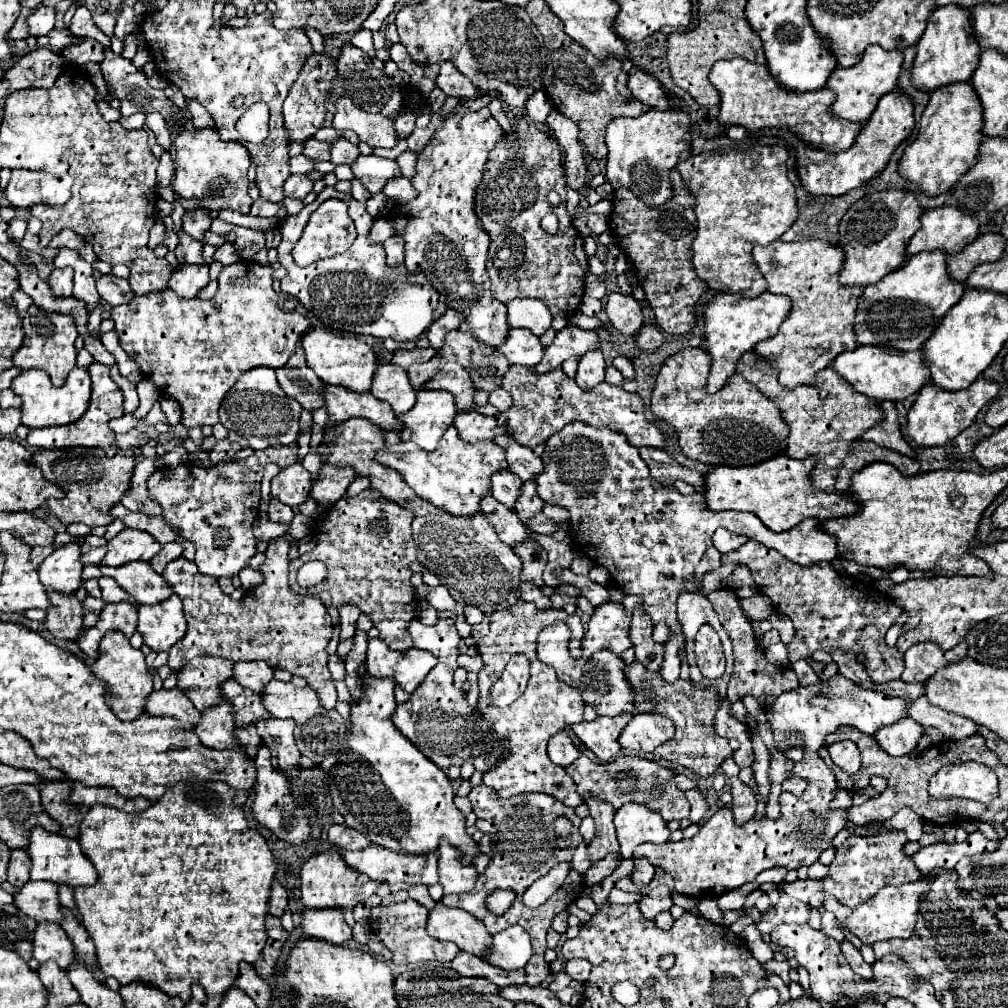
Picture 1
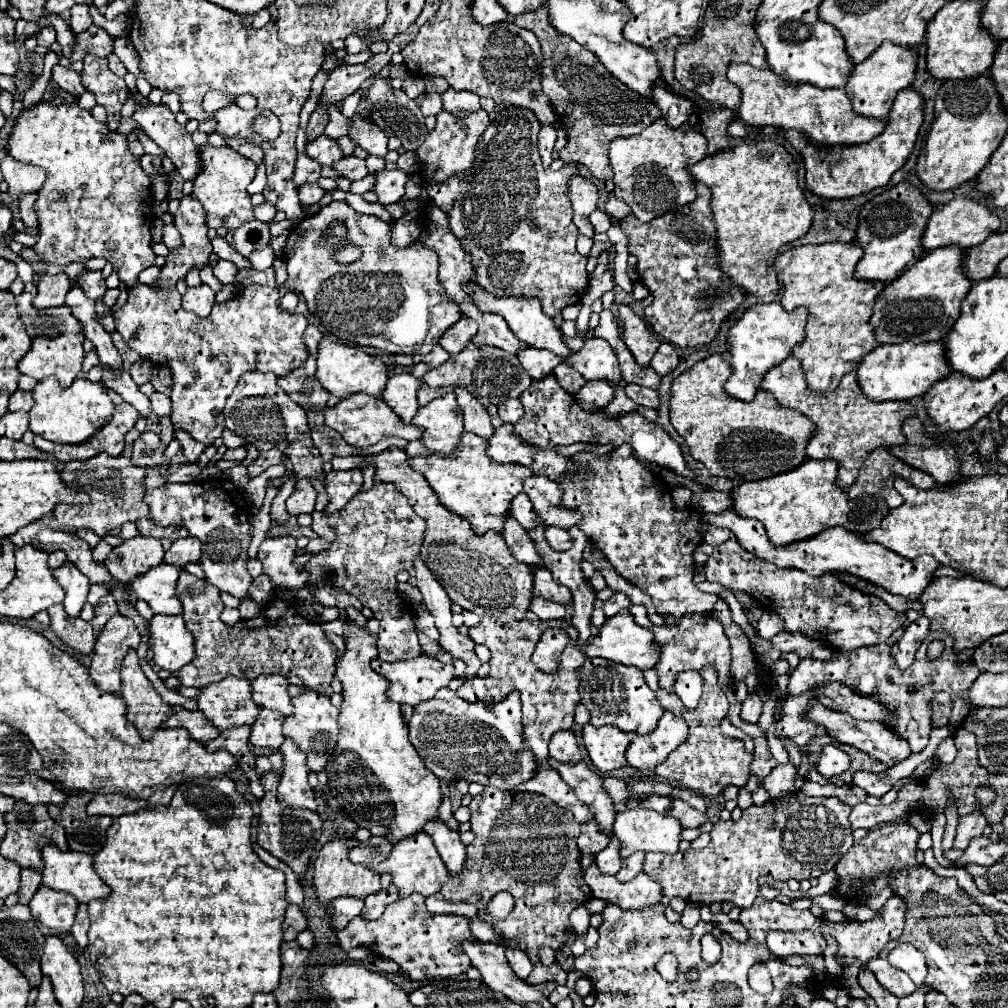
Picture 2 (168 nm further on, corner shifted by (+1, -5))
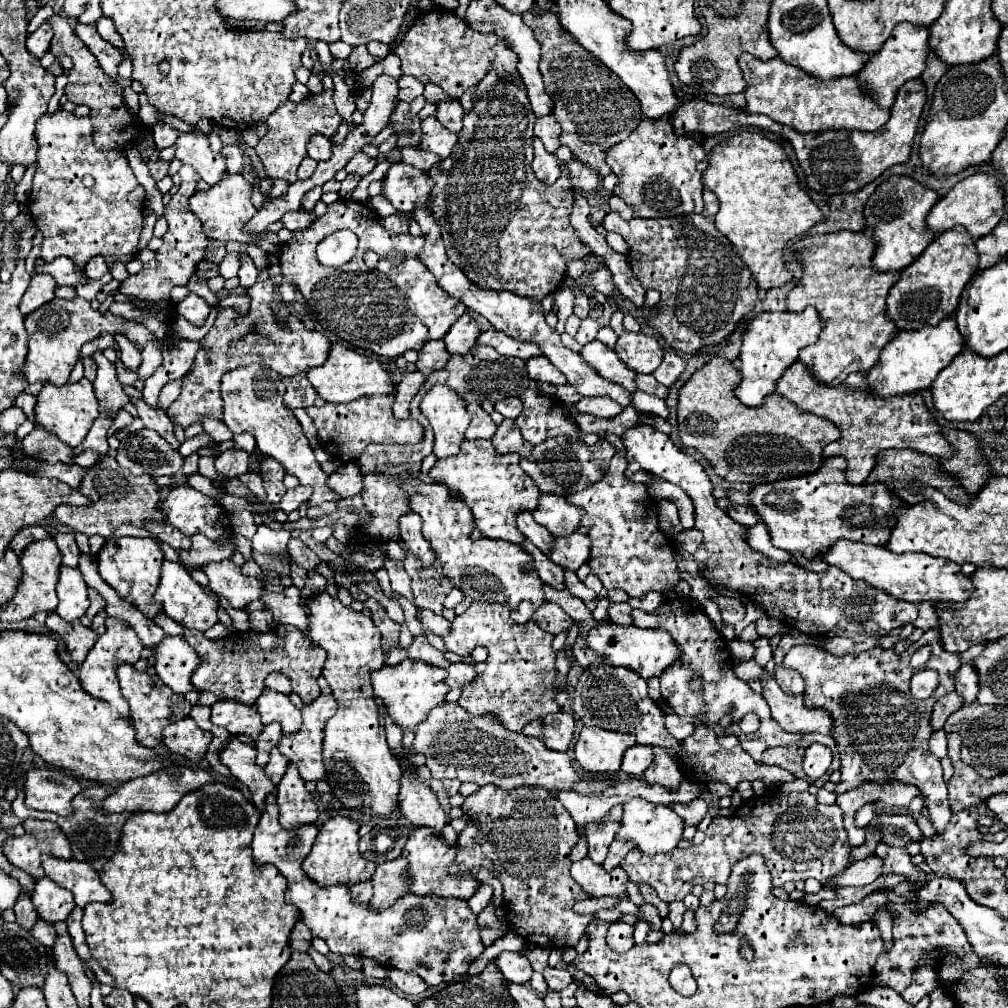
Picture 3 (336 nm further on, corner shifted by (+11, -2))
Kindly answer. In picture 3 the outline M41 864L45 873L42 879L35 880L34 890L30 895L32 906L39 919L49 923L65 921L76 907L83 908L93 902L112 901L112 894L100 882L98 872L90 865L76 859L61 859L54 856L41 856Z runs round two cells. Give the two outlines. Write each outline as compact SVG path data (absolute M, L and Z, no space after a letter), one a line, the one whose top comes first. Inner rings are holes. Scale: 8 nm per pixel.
M41 856L45 876L72 893L77 907L83 908L93 902L112 901L112 894L100 882L98 872L90 865L76 859L61 859L54 856Z
M47 876L35 880L30 898L39 919L52 924L65 921L70 912L77 907L72 893Z

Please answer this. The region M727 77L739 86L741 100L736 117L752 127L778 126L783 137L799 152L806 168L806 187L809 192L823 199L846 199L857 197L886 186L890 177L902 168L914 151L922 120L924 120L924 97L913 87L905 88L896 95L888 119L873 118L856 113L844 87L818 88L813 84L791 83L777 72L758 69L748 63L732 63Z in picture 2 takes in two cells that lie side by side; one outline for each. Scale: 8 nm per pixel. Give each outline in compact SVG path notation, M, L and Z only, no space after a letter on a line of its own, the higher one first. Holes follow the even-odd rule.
M732 63L727 77L739 86L741 100L736 117L752 127L778 126L778 131L795 130L819 145L854 145L879 136L887 126L887 119L856 113L844 87L818 88L813 84L791 83L777 72L758 69L748 63Z
M913 87L898 92L884 131L862 144L819 145L795 130L785 130L781 134L799 152L804 161L805 184L809 192L823 199L857 197L880 186L886 186L890 177L908 161L924 120L924 102L922 94Z

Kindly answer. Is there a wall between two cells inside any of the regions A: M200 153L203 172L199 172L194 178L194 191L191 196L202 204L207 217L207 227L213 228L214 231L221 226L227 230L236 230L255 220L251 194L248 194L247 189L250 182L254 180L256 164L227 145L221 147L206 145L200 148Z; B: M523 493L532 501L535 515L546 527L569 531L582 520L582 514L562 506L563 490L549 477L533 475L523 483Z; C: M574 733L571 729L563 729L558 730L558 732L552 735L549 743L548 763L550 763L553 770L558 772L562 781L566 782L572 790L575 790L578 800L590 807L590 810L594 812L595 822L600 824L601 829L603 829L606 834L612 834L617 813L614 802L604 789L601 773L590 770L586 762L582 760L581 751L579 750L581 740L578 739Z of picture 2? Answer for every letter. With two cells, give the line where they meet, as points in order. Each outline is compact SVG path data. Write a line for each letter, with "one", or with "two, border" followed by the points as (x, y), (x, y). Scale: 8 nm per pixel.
A: one
B: one
C: two, border (549, 757), (553, 757), (560, 762), (571, 763), (581, 759)

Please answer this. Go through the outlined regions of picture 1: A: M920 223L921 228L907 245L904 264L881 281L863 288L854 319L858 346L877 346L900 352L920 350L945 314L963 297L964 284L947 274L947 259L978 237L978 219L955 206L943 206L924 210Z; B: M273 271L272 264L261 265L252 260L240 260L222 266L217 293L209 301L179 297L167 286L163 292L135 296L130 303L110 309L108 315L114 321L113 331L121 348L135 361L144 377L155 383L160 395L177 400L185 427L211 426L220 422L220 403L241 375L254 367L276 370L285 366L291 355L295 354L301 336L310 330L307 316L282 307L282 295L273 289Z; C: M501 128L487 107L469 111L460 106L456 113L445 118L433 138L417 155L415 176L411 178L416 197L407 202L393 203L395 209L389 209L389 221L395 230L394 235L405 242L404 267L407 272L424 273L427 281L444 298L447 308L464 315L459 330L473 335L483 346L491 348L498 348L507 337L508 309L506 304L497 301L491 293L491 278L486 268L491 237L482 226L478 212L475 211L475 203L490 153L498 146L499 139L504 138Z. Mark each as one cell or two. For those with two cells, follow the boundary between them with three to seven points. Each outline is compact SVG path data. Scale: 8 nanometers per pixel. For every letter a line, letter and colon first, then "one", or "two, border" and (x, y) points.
A: two, border (948, 255), (938, 249), (917, 252), (906, 258)
B: one
C: one

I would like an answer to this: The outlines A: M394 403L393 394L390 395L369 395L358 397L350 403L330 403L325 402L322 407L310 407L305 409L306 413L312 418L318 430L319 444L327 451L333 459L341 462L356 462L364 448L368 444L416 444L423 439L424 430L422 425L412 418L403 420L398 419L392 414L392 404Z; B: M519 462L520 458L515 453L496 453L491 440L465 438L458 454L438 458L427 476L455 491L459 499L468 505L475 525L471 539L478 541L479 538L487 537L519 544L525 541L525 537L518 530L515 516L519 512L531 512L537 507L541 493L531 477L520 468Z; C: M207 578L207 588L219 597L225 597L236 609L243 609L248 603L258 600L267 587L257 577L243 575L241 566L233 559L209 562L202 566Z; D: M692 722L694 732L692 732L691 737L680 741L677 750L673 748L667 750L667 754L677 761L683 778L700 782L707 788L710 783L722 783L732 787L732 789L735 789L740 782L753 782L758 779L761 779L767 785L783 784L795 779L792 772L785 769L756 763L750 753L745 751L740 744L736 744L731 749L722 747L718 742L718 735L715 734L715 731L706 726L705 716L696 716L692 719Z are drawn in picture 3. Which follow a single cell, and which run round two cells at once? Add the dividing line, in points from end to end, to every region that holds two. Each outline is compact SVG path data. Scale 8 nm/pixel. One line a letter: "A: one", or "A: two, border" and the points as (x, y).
A: one
B: one
C: one
D: one

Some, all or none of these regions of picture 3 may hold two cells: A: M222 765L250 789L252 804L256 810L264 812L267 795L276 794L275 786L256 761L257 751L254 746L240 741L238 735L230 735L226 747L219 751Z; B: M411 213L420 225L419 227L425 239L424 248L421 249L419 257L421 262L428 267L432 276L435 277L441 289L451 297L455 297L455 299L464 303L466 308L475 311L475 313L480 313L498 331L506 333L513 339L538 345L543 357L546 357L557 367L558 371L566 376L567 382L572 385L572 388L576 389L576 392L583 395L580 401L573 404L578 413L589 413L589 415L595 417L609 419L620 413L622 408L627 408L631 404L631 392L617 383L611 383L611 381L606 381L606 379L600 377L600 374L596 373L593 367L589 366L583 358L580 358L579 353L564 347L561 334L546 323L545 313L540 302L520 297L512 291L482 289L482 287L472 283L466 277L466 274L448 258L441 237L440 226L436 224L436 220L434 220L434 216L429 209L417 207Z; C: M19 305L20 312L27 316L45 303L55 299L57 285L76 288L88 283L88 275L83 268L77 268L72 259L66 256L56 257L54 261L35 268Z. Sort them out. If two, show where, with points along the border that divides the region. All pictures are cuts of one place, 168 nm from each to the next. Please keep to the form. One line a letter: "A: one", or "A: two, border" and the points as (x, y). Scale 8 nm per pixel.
A: one
B: two, border (583, 396), (604, 395), (612, 398), (623, 407)
C: two, border (33, 274), (46, 272), (57, 284)

